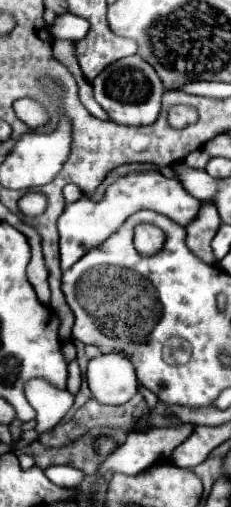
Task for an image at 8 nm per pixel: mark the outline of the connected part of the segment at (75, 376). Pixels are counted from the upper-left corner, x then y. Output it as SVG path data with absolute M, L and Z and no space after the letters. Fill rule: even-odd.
M70 361L70 377L68 377L68 389L72 393L78 393L80 385L82 385L82 373L80 373L80 367L78 367L78 361Z

